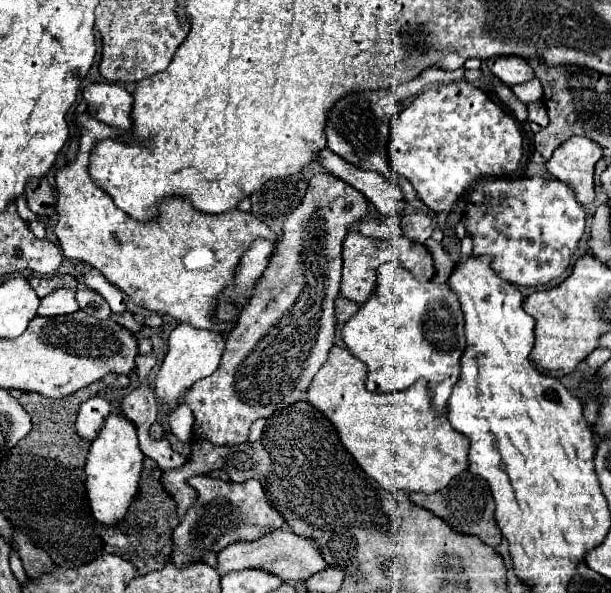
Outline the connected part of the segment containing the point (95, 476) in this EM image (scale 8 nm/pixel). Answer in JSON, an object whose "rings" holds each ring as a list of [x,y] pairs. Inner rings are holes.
{"rings":[[[113,398],[109,404],[111,412],[105,420],[105,426],[99,430],[99,436],[91,442],[85,462],[85,474],[87,474],[85,486],[91,512],[103,524],[115,524],[117,520],[123,520],[123,514],[127,512],[131,500],[139,490],[139,476],[143,466],[143,452],[139,448],[135,424],[127,420],[121,406],[121,398]]]}

